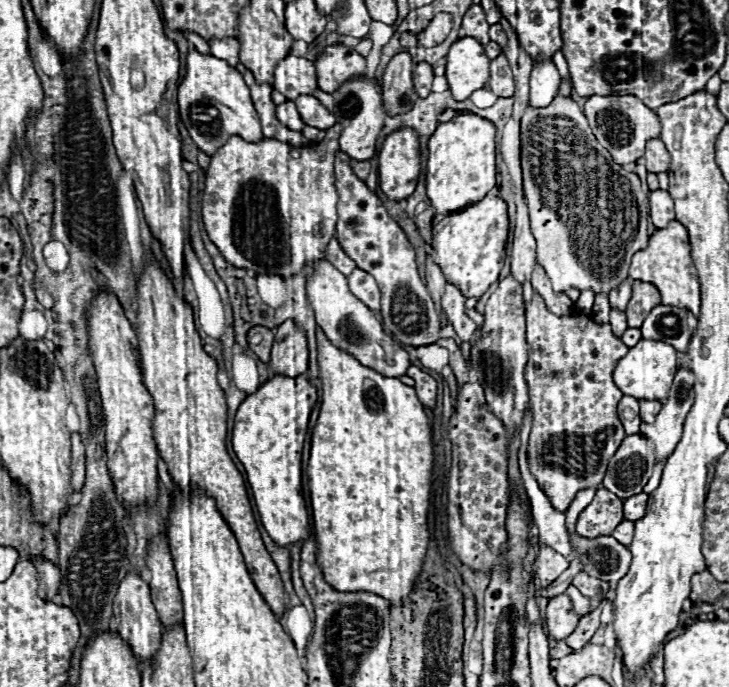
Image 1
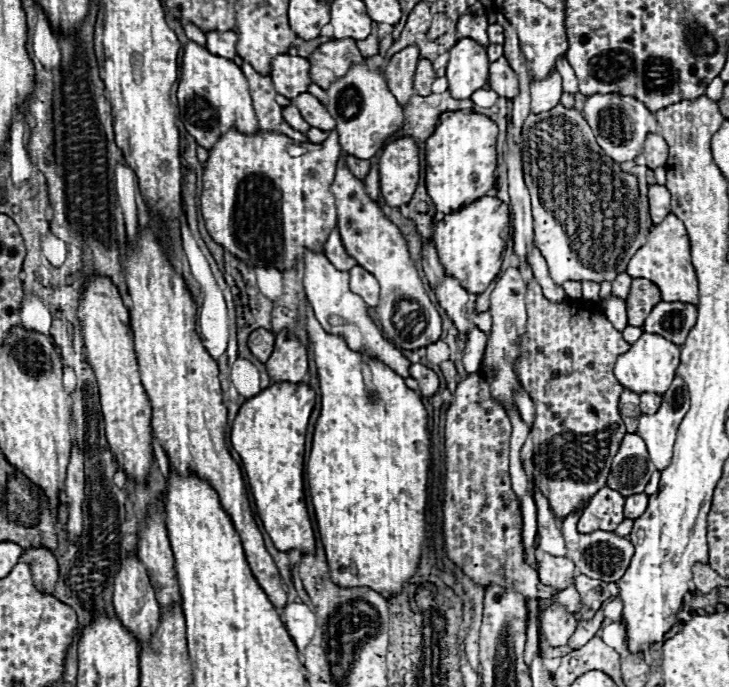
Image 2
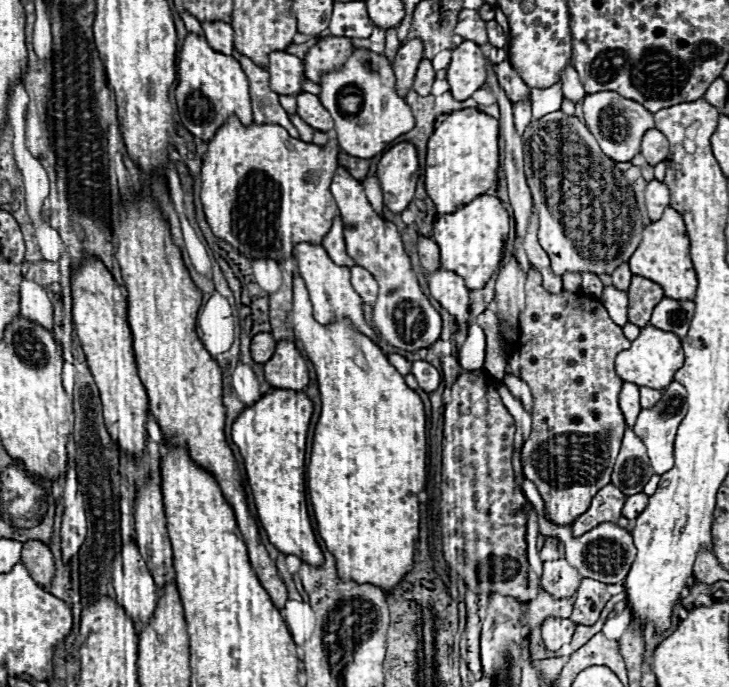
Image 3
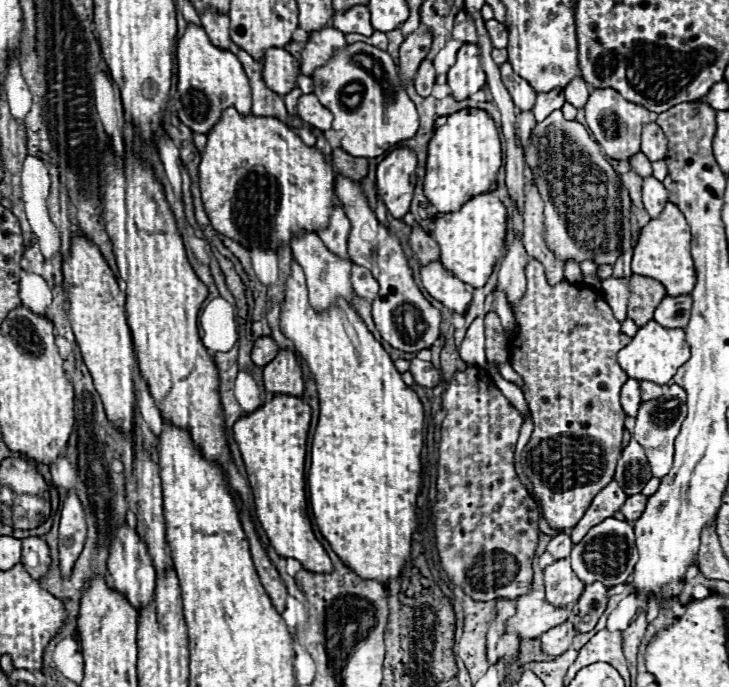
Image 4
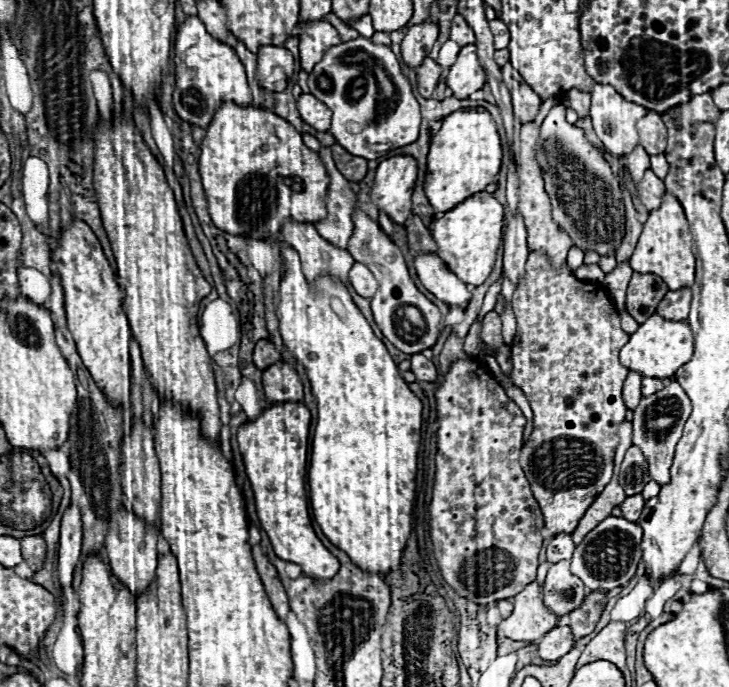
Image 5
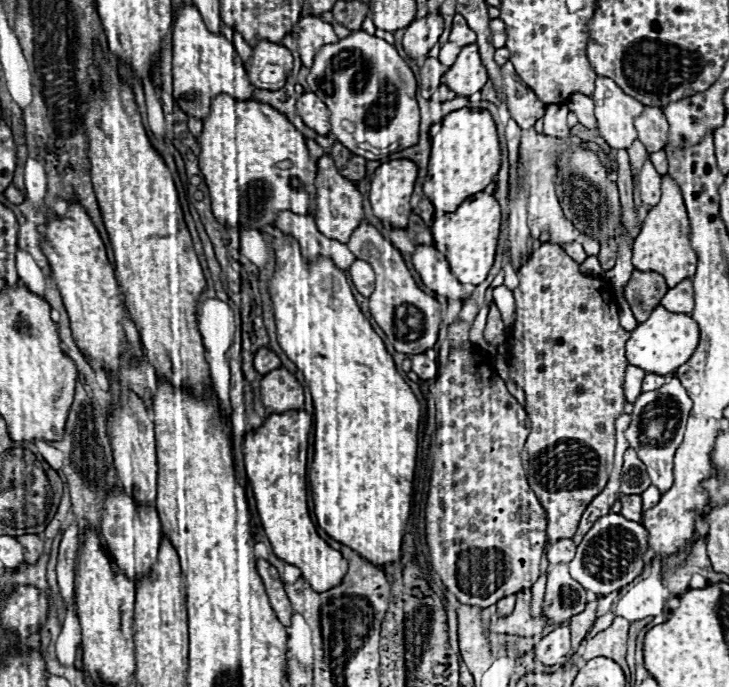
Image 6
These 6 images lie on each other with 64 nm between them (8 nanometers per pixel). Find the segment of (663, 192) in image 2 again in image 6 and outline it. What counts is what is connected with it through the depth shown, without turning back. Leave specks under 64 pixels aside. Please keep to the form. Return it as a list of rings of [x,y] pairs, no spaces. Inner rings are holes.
[[[646,160],[640,178],[638,178],[638,188],[640,188],[640,196],[642,202],[648,206],[656,206],[660,200],[660,174],[654,170],[652,162]]]

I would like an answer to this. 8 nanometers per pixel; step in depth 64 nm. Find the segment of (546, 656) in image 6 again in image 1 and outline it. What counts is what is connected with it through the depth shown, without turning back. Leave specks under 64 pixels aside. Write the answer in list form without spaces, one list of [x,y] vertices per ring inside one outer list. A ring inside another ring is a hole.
[[[558,594],[558,596],[550,598],[544,624],[552,638],[564,640],[566,636],[570,636],[574,632],[578,620],[580,620],[580,616],[574,612],[572,600],[566,594]]]

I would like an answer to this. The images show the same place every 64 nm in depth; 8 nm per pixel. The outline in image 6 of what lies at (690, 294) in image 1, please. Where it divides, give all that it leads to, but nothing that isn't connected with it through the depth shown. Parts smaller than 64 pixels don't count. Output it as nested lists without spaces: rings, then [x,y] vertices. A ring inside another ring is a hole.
[[[666,174],[662,176],[662,200],[654,206],[644,224],[640,234],[634,240],[632,248],[632,264],[640,272],[658,272],[666,278],[668,288],[674,288],[686,278],[694,278],[696,272],[696,254],[690,246],[690,224],[686,216],[686,206],[682,202],[682,194],[674,180]]]

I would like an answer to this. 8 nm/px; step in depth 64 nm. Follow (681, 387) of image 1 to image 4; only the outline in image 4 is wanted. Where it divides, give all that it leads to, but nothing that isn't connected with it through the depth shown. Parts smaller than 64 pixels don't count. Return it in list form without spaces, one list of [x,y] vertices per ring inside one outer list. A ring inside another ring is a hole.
[[[670,384],[668,392],[664,396],[646,402],[640,406],[638,416],[636,416],[636,428],[634,428],[634,438],[644,446],[648,462],[652,466],[652,474],[662,478],[670,472],[672,468],[672,456],[674,456],[674,440],[680,432],[682,420],[686,418],[686,392],[678,384]]]

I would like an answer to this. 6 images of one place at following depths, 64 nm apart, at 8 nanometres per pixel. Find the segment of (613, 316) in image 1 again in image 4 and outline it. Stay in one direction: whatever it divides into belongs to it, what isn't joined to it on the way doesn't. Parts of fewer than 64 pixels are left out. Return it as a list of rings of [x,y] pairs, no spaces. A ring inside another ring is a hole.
[[[618,278],[602,280],[602,294],[612,308],[618,322],[626,320],[626,306],[628,306],[628,284]]]

